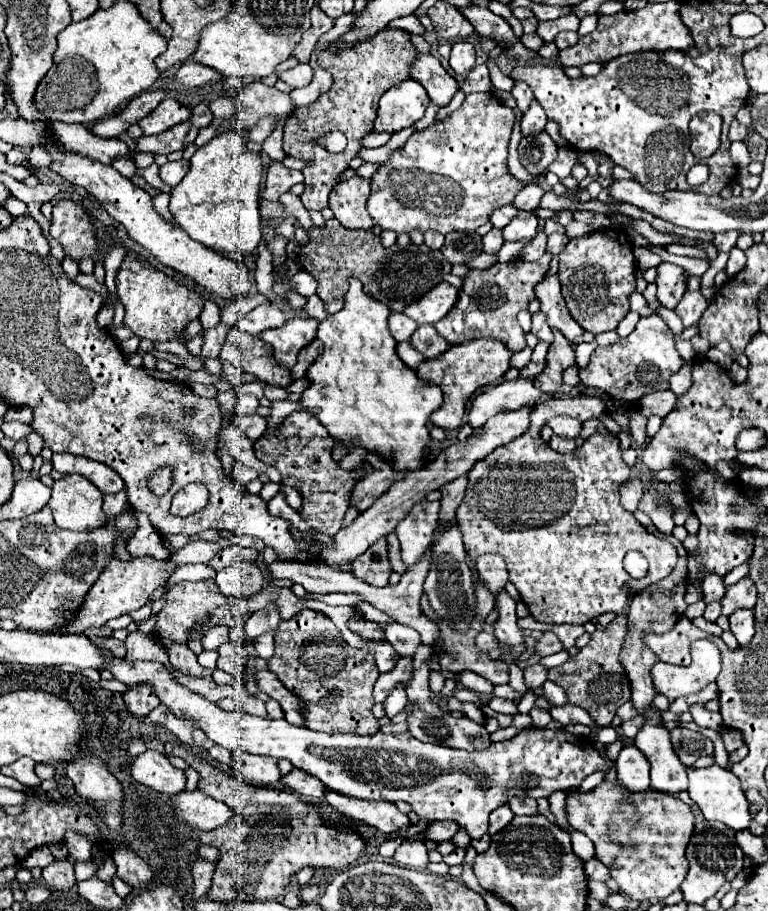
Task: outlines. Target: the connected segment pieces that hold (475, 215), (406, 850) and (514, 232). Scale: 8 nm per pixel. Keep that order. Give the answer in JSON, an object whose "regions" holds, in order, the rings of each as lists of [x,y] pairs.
{"regions":[[[[468,93],[464,97],[464,103],[460,109],[452,111],[444,121],[438,121],[434,125],[430,125],[428,129],[422,129],[422,131],[414,131],[410,135],[410,139],[406,141],[406,145],[402,149],[396,149],[390,159],[386,163],[380,163],[378,171],[372,175],[370,183],[372,183],[372,193],[370,193],[370,199],[368,199],[368,213],[372,215],[372,219],[376,221],[376,225],[380,225],[382,229],[386,231],[394,231],[394,233],[410,233],[412,229],[420,229],[420,231],[438,231],[442,235],[450,233],[450,231],[474,231],[478,229],[480,225],[484,225],[492,211],[502,207],[502,205],[510,205],[514,195],[522,189],[522,185],[508,173],[508,167],[506,167],[506,149],[508,149],[508,141],[510,141],[510,135],[512,135],[512,129],[514,129],[514,123],[516,123],[516,115],[510,107],[506,107],[504,103],[500,103],[496,99],[494,93]]],[[[404,841],[394,853],[394,861],[398,865],[424,871],[428,865],[428,851],[420,841]]],[[[518,211],[516,217],[502,229],[506,241],[520,241],[520,239],[532,239],[536,235],[538,219],[534,213]]]]}

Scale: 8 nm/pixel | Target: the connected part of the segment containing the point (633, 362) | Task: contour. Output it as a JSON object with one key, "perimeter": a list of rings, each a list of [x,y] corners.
{"perimeter":[[[660,315],[642,317],[628,337],[622,337],[610,347],[598,347],[592,353],[590,363],[580,369],[580,385],[576,389],[582,393],[584,387],[596,387],[602,389],[608,397],[636,407],[644,395],[668,389],[668,377],[674,375],[682,365],[684,361],[674,347],[672,331],[664,319]]]}

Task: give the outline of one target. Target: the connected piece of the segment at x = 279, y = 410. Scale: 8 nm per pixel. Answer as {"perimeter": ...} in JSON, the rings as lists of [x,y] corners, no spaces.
{"perimeter":[[[272,401],[270,409],[272,413],[268,417],[268,431],[276,431],[292,411],[302,411],[304,407],[296,401]]]}

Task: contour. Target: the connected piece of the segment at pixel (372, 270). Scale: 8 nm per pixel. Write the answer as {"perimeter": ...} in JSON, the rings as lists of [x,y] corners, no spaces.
{"perimeter":[[[300,201],[290,203],[286,207],[288,215],[300,223],[300,227],[308,233],[310,241],[300,245],[300,265],[304,271],[314,275],[318,281],[316,295],[324,301],[326,313],[336,313],[344,307],[344,295],[348,291],[348,277],[356,277],[362,281],[364,291],[382,303],[390,303],[392,311],[402,311],[406,305],[420,299],[424,293],[434,289],[446,273],[450,273],[450,263],[444,259],[440,251],[432,251],[426,245],[410,245],[408,249],[400,249],[398,245],[382,247],[380,237],[372,229],[346,229],[336,219],[328,219],[324,227],[316,227],[304,211]]]}

